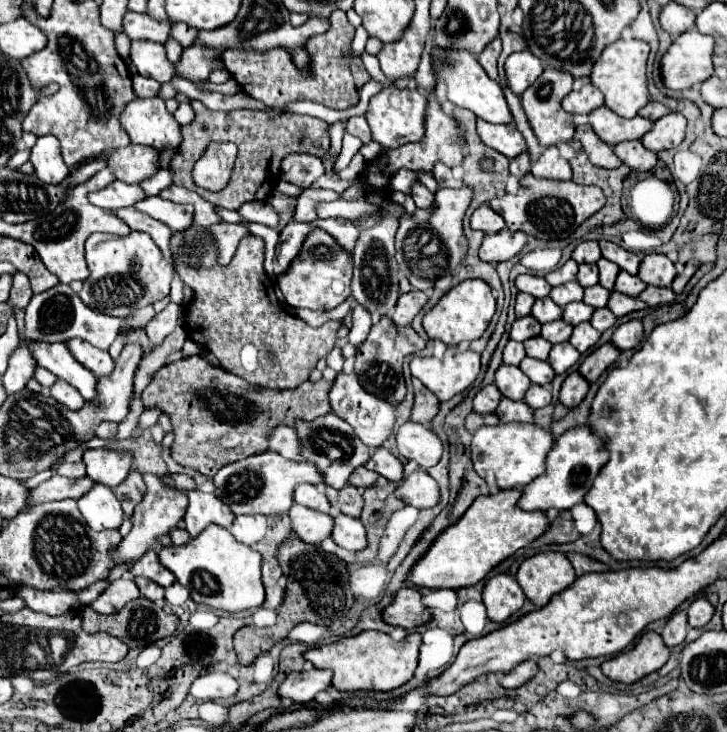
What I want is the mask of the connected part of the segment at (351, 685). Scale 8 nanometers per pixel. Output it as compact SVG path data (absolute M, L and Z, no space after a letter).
M363 631L355 637L343 637L335 643L315 647L305 651L305 659L317 667L317 669L329 669L333 671L333 681L331 685L339 691L393 691L401 685L405 685L417 667L417 657L419 657L419 645L421 645L421 635L411 633L401 641L393 641L387 633L379 631Z

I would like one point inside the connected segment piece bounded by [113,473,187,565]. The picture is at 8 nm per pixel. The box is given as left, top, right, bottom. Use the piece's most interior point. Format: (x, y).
(163, 505)

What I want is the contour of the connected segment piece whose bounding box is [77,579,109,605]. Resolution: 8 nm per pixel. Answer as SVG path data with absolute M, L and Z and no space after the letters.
M103 579L103 581L97 581L97 583L93 583L89 589L83 589L83 591L79 591L77 595L79 595L79 599L85 603L85 605L89 605L89 603L93 603L99 595L101 595L101 591L105 589L105 585L109 585L109 579Z

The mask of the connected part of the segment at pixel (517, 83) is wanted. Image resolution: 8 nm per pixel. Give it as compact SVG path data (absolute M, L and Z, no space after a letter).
M531 51L513 53L505 61L507 83L509 83L511 91L517 95L521 95L529 85L533 85L533 81L537 81L537 77L541 77L541 73L543 73L543 65L537 57L533 57Z

